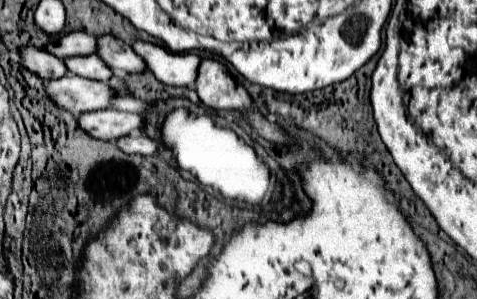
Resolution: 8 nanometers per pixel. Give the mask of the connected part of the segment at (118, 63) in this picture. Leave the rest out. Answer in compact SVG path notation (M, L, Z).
M113 35L97 37L97 55L107 63L109 69L121 69L127 73L145 71L143 59L135 55L127 43L123 43L121 39L115 39Z

